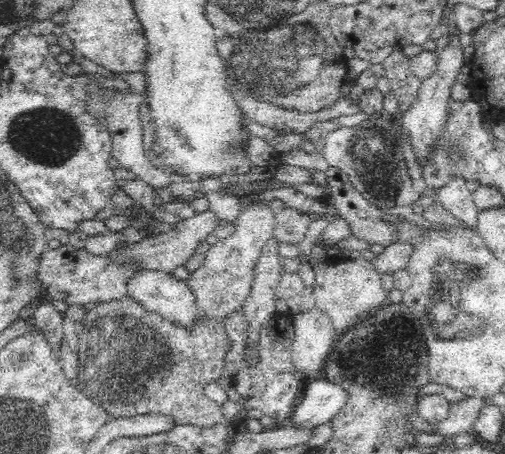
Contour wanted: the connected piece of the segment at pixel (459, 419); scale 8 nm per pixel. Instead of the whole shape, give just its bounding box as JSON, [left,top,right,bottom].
[433,396,488,437]

